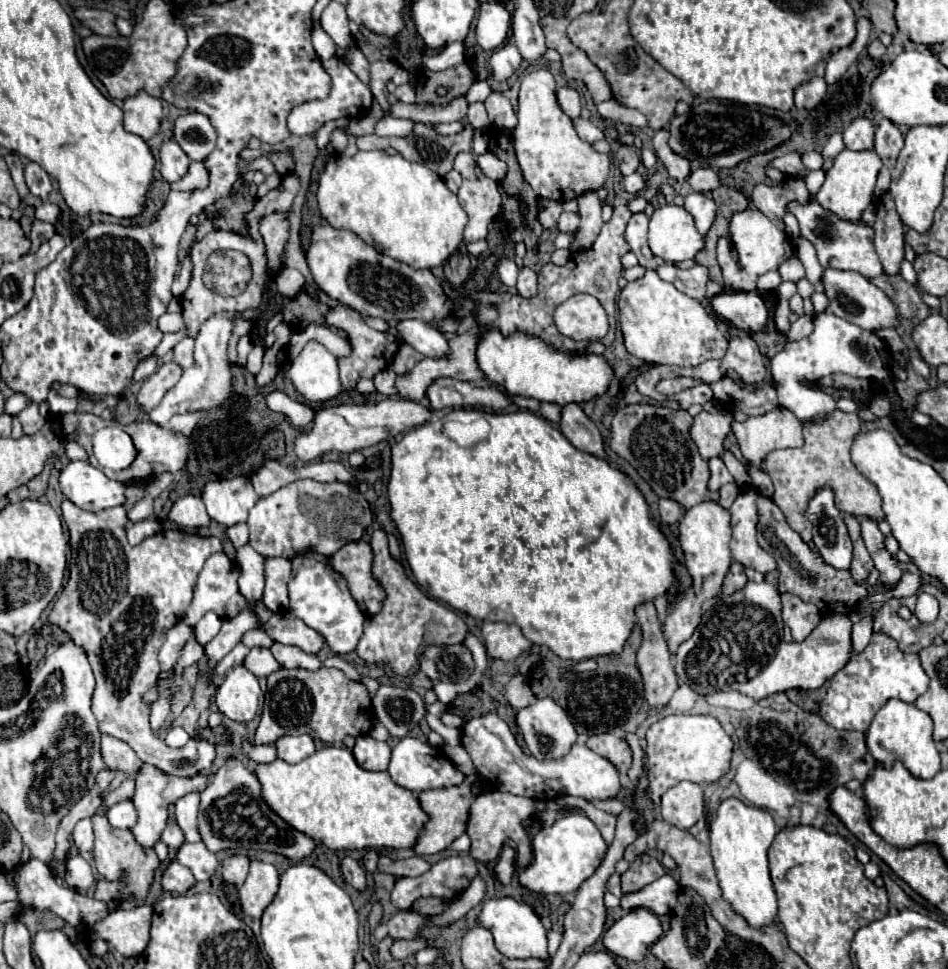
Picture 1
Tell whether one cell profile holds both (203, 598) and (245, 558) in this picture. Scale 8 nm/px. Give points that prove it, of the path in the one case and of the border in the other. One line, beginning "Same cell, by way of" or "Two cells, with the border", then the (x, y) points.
Two cells, with the border (235, 562), (237, 568), (239, 569), (239, 577), (237, 580), (237, 584), (240, 593), (249, 602), (251, 602), (252, 605)

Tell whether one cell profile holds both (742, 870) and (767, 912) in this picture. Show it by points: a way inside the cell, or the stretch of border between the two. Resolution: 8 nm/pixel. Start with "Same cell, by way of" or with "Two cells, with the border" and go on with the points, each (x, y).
Same cell, by way of (751, 891)

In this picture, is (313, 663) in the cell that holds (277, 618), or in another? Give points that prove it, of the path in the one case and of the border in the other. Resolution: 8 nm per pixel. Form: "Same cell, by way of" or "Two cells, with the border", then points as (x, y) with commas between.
Two cells, with the border (273, 642), (283, 643), (284, 645), (293, 645), (294, 647), (299, 647), (300, 649), (302, 649), (302, 651), (305, 651), (306, 653), (316, 654)

